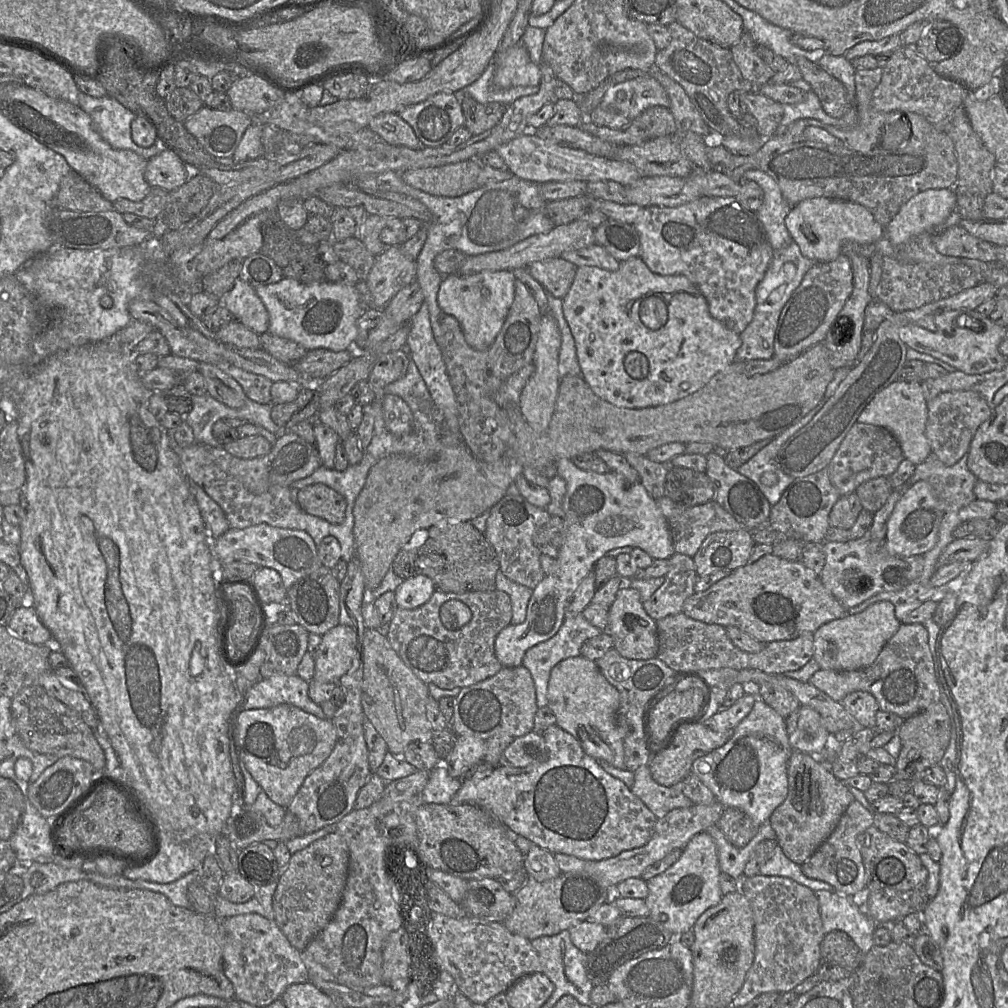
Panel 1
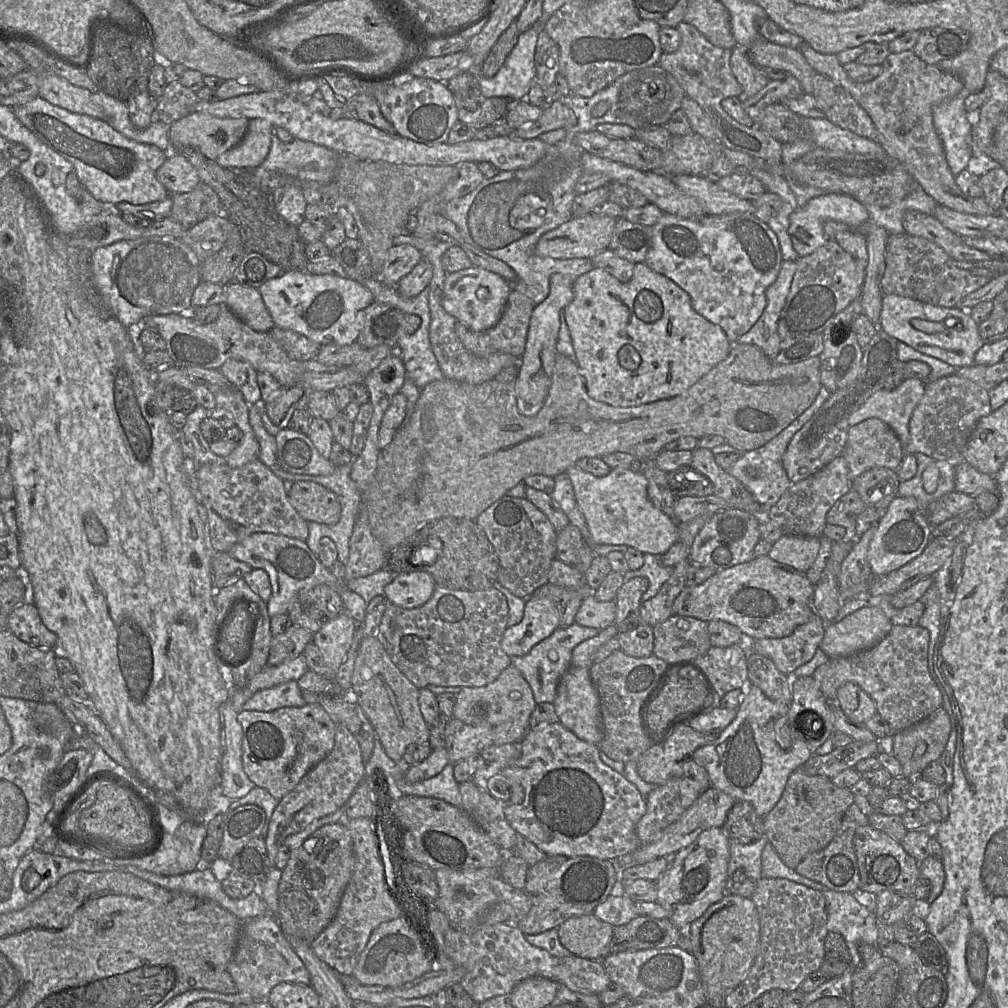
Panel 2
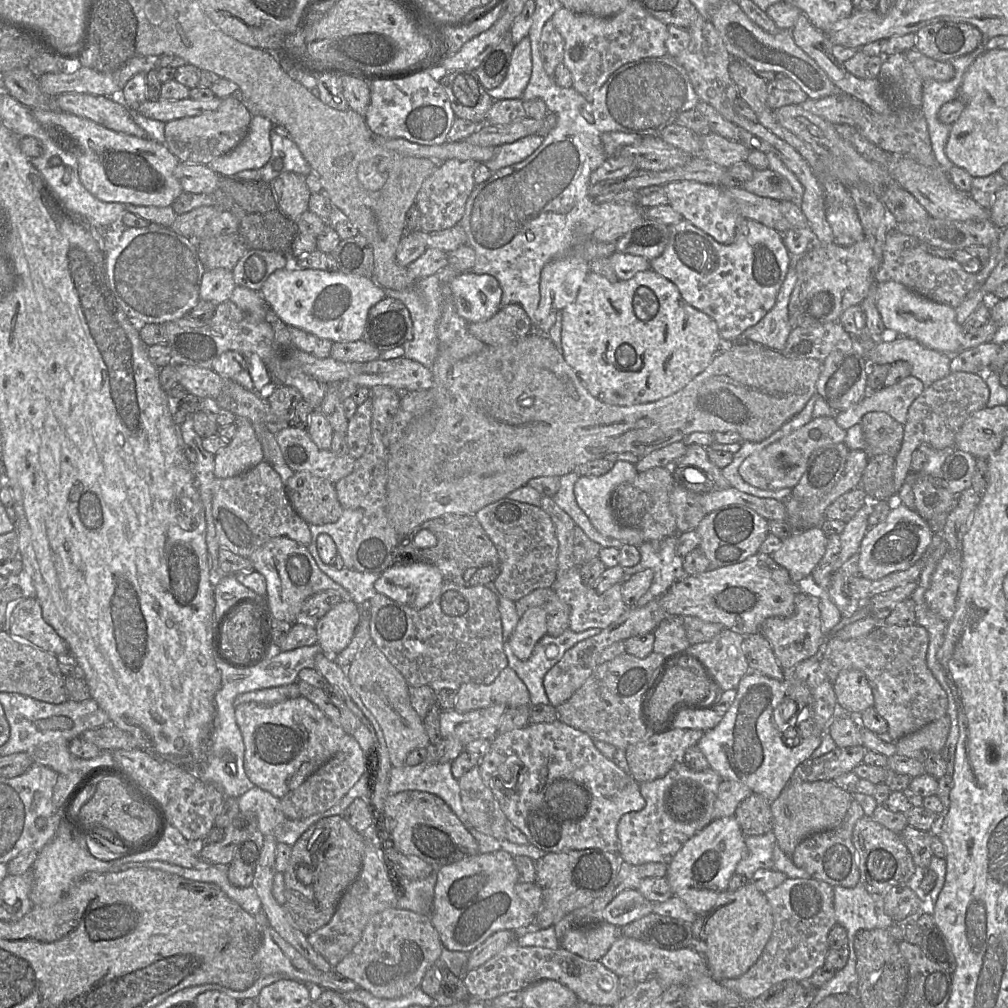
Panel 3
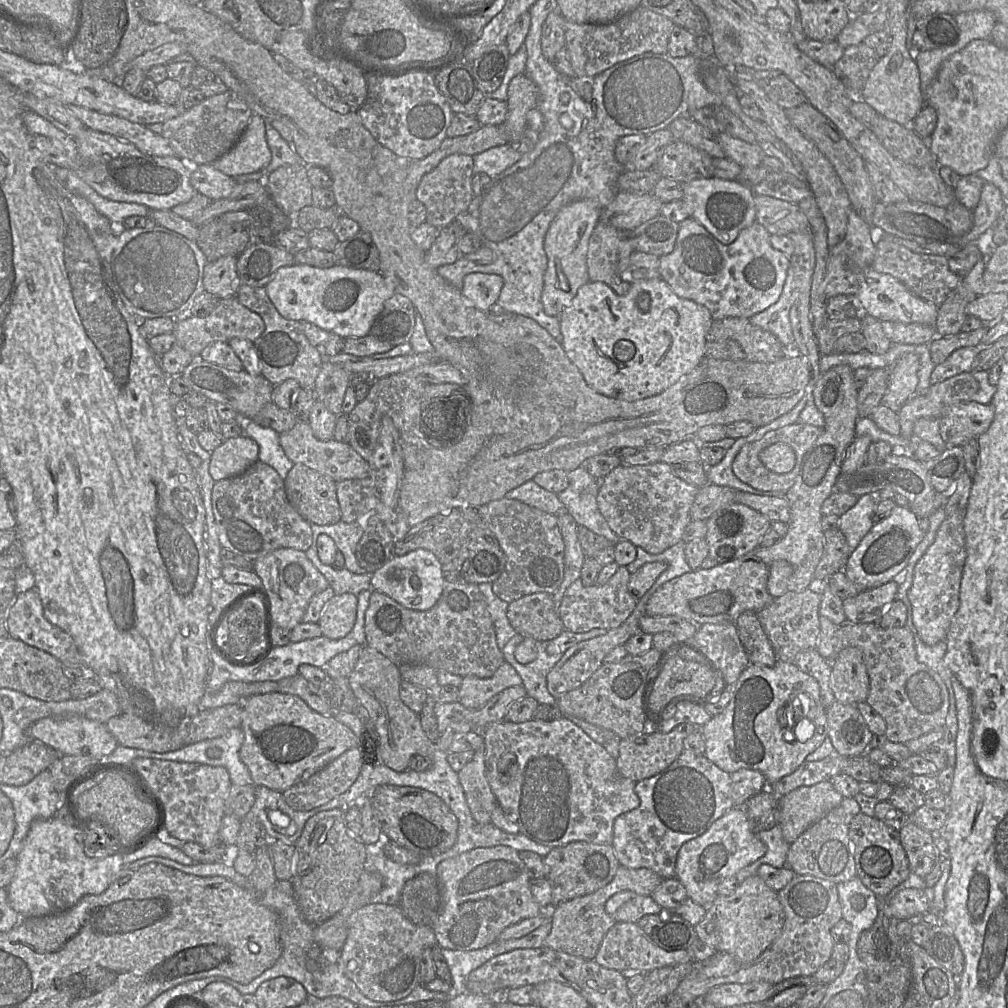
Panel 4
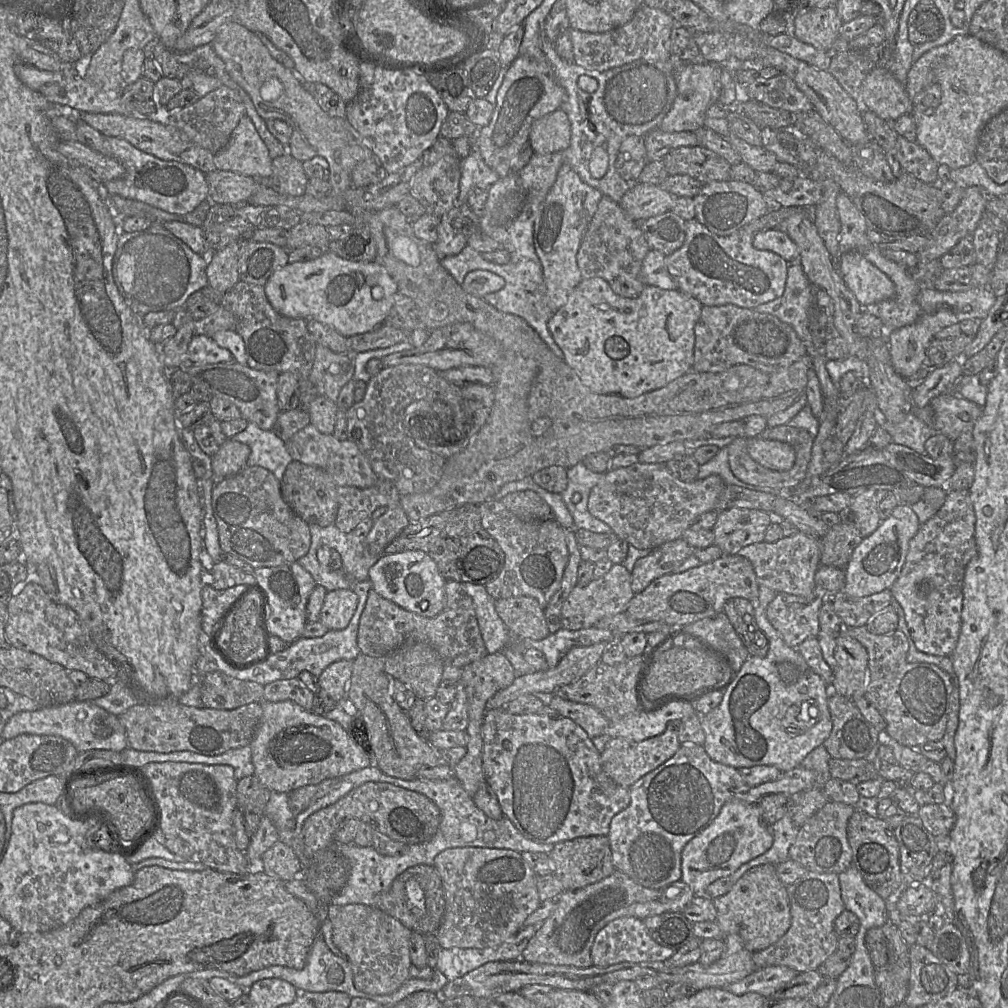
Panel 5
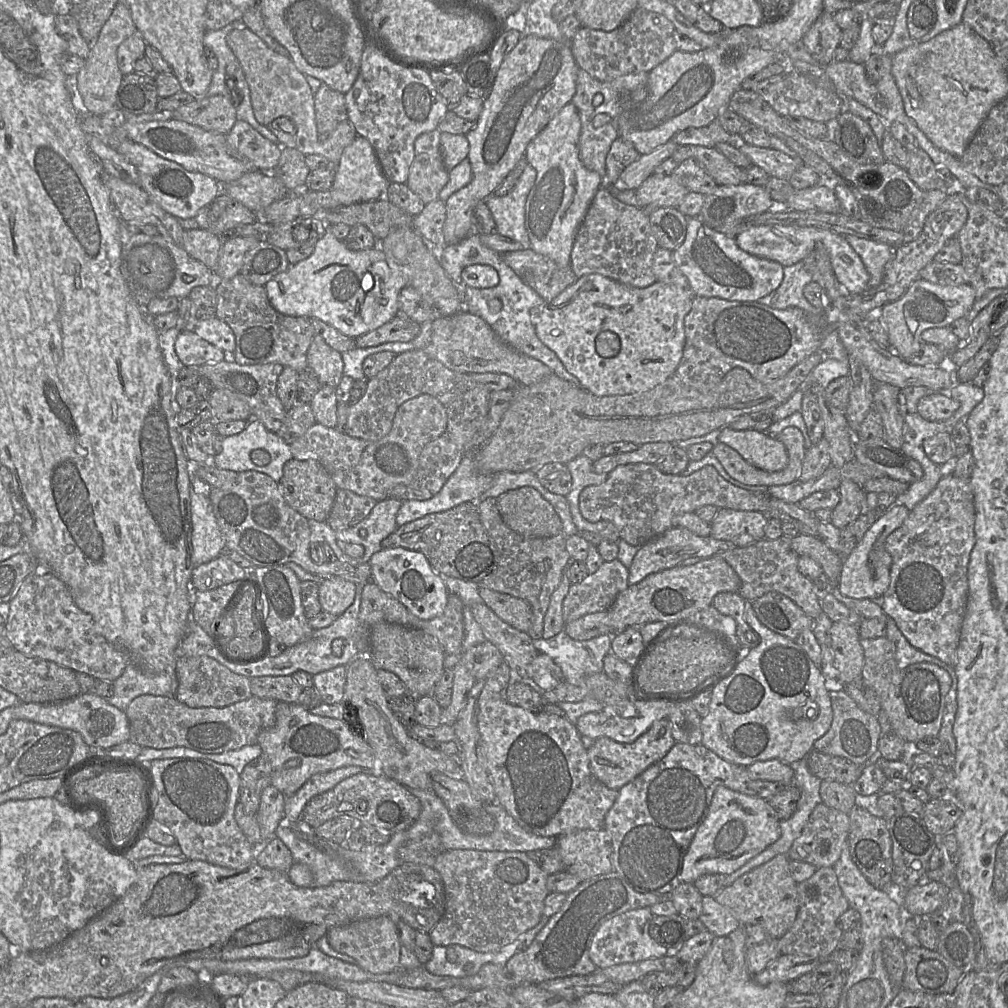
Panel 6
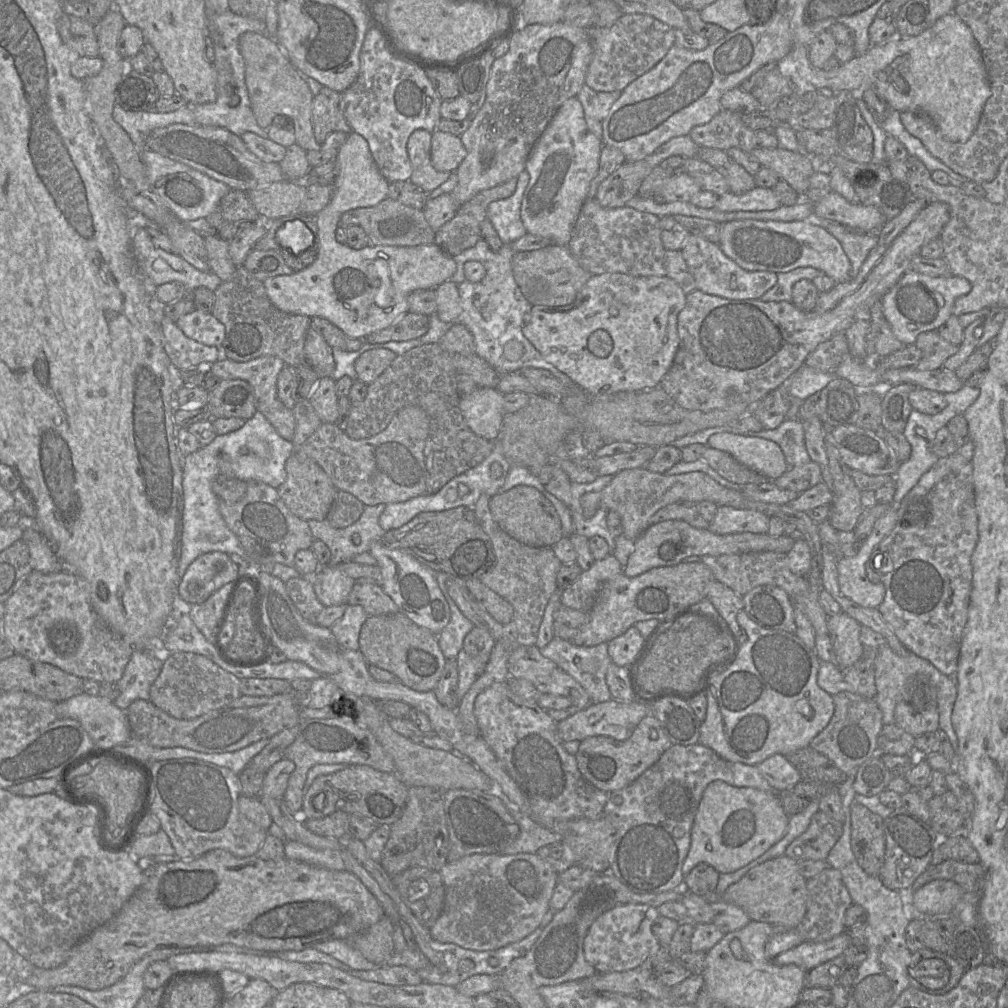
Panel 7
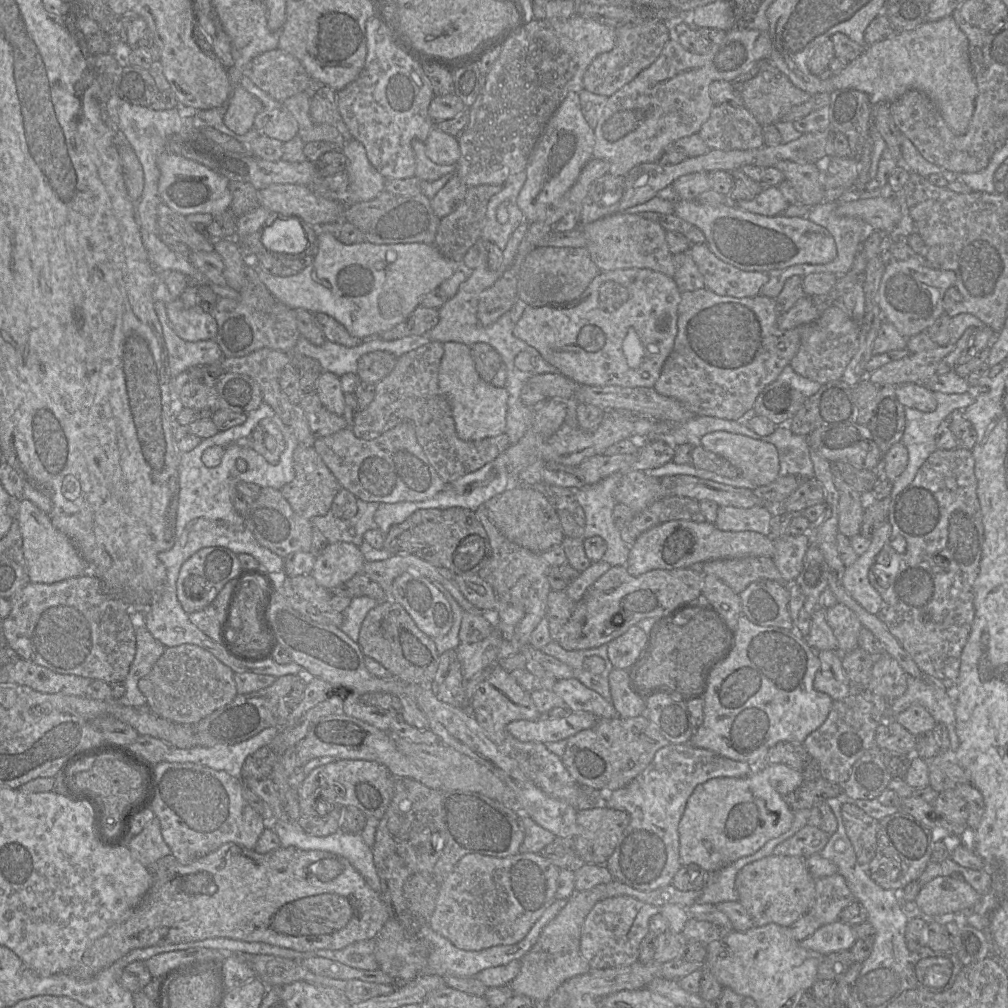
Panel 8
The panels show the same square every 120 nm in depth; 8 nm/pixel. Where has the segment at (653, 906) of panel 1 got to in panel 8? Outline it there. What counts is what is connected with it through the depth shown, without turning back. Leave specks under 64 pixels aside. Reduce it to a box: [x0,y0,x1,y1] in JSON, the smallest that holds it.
[678,766,794,872]

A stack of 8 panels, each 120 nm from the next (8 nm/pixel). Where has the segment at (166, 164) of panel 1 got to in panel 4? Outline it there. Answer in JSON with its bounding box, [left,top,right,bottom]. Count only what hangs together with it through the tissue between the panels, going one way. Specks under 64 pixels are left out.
[190,164,238,201]

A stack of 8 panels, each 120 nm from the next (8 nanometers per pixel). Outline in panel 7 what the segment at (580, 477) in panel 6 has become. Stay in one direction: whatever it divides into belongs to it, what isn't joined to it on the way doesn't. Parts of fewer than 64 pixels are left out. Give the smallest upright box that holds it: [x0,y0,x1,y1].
[569,475,615,554]

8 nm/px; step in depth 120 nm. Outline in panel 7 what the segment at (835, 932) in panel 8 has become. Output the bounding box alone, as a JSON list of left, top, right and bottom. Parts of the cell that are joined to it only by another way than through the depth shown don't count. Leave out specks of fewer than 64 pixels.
[772,931,850,971]

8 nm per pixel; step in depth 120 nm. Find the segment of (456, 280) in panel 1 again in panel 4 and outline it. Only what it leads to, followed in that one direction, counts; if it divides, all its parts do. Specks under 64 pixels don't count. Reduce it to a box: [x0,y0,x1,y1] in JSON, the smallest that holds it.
[462,273,503,312]

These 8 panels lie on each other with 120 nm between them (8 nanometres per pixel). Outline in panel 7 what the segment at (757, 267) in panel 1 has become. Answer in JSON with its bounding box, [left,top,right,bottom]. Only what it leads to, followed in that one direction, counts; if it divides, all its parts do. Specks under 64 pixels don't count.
[681,234,777,300]

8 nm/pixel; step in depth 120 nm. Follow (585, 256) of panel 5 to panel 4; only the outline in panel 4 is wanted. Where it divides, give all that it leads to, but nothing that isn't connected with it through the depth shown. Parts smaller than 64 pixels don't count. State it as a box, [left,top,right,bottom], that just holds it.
[586,220,633,295]

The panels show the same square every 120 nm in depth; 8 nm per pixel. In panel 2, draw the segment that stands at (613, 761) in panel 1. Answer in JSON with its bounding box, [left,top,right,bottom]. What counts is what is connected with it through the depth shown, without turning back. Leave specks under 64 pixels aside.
[553,667,603,745]

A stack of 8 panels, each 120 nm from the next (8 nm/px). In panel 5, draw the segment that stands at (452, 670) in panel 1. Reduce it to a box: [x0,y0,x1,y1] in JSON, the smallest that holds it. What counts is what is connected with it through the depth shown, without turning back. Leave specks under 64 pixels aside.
[357,581,488,668]

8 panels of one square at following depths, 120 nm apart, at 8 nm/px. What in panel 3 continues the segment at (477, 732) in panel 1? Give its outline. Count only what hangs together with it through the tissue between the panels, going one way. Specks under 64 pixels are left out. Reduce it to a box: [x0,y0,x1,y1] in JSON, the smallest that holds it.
[454,666,530,712]

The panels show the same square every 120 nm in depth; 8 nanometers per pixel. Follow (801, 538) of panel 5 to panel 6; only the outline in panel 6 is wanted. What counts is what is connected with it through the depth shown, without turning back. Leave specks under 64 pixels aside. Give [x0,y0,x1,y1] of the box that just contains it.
[713,535,822,620]

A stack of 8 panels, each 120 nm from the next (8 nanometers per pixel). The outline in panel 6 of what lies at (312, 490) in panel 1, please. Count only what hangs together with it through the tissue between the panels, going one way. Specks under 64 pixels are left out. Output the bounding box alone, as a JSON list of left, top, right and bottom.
[277,459,337,522]

